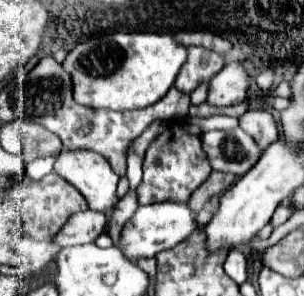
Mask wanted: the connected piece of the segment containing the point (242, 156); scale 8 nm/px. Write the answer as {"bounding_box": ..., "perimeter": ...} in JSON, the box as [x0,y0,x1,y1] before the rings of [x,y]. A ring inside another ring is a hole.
{"bounding_box":[201,127,261,177],"perimeter":[[[241,127],[233,131],[209,131],[201,135],[201,143],[211,169],[229,171],[237,177],[247,173],[261,155],[261,149]]]}

